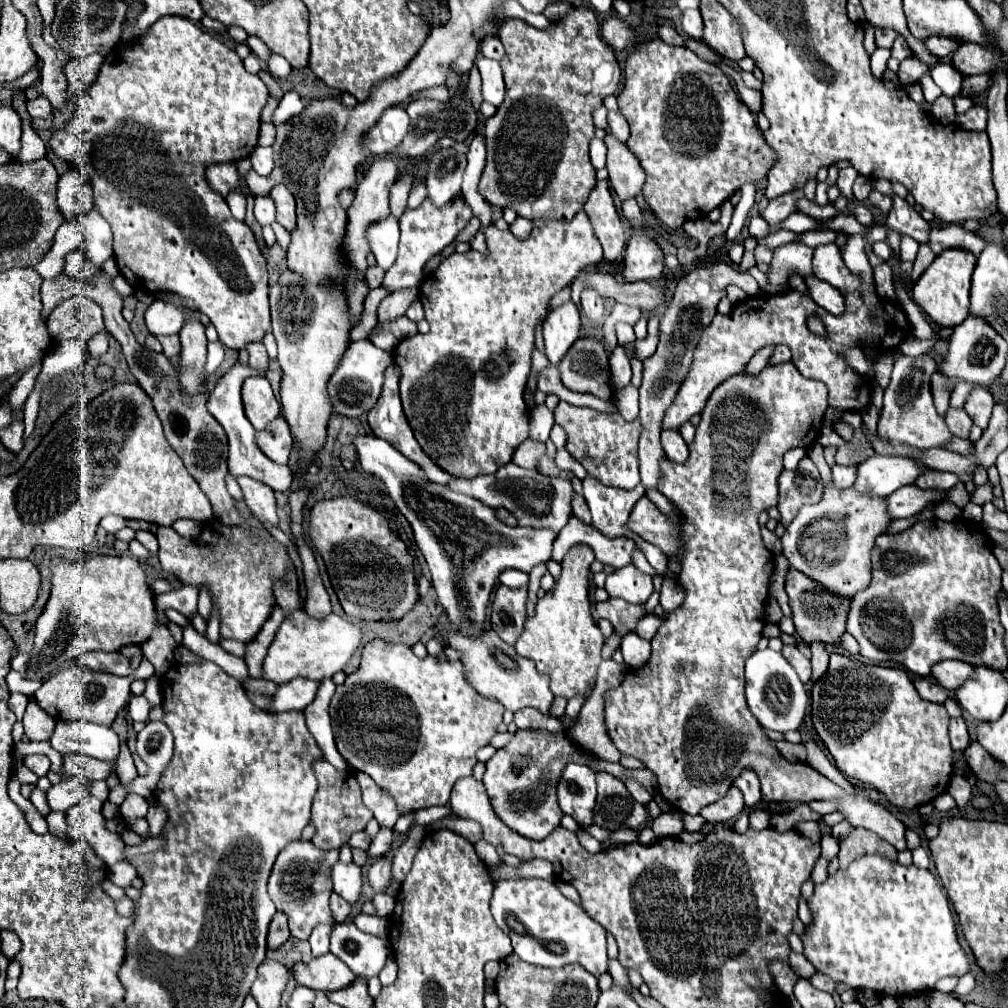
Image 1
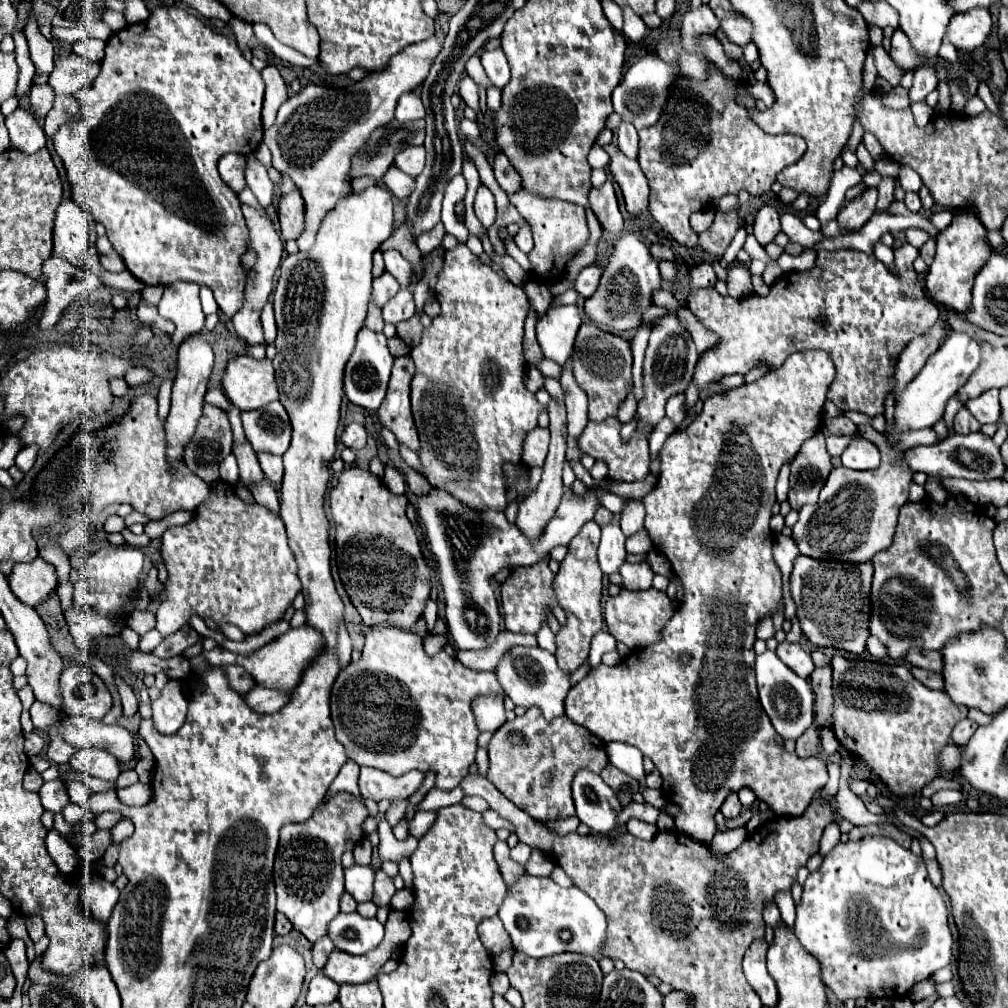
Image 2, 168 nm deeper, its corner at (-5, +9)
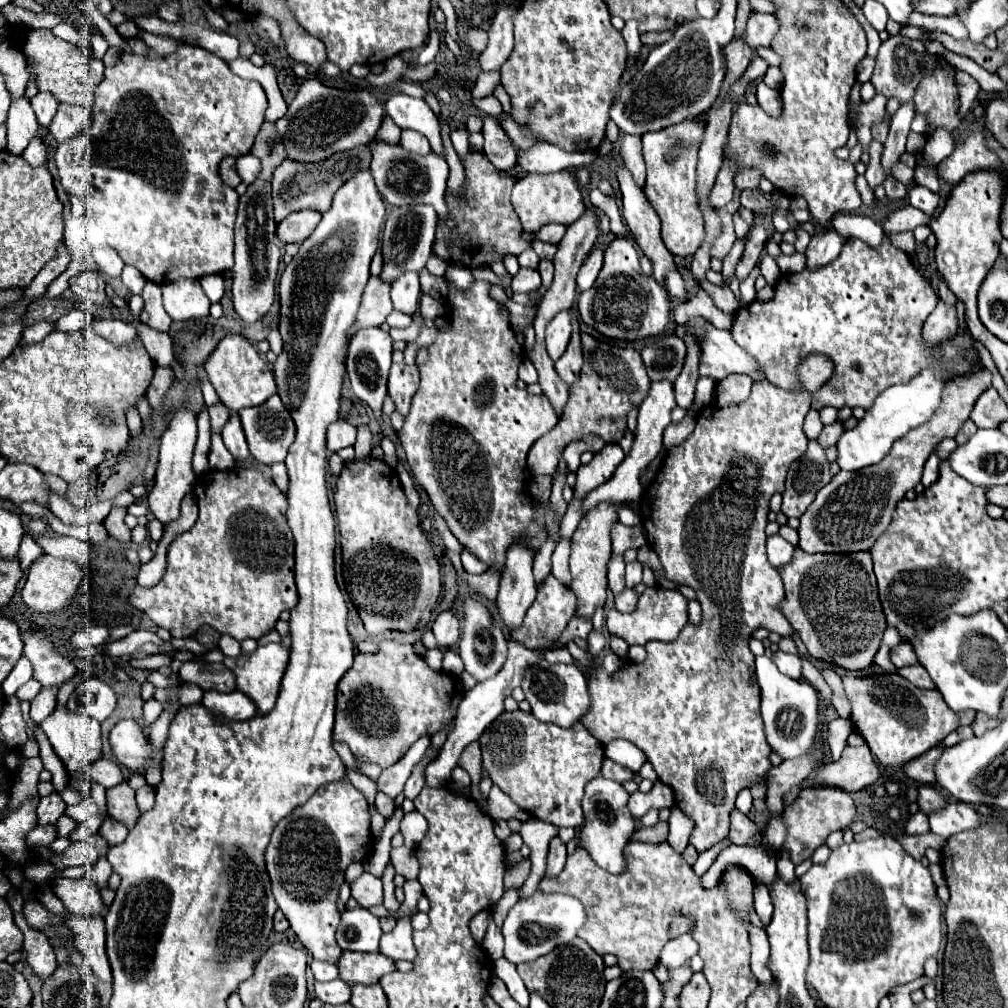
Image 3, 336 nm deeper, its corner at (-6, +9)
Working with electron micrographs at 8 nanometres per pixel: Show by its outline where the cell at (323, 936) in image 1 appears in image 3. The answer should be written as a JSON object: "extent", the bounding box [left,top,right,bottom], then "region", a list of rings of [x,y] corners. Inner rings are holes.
{"extent":[311,960,337,982],"region":[[[313,960],[311,964],[311,970],[315,974],[315,980],[317,982],[325,982],[325,980],[333,980],[337,978],[337,966],[335,964],[327,964],[327,962],[319,962],[319,960]]]}

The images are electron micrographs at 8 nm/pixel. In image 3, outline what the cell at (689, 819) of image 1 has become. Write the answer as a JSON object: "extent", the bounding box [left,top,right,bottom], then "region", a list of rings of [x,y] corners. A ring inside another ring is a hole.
{"extent":[579,776,635,874],"region":[[[603,776],[593,778],[585,786],[585,796],[583,796],[583,814],[585,822],[579,830],[579,846],[589,852],[589,856],[605,870],[611,874],[623,874],[625,872],[625,846],[631,840],[635,832],[635,818],[627,810],[627,790],[613,780],[607,780]]]}

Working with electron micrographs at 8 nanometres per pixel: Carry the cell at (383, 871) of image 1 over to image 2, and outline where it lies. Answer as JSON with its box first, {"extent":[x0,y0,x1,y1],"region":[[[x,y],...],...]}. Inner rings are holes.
{"extent":[372,870,396,906],"region":[[[378,870],[376,872],[376,882],[374,882],[374,898],[372,898],[372,902],[376,906],[388,906],[394,892],[396,892],[396,888],[392,884],[392,878],[384,870]]]}

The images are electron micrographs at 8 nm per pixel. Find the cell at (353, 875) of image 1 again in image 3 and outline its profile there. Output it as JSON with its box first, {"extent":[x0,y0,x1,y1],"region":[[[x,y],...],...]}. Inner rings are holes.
{"extent":[351,872,383,908],"region":[[[363,872],[353,884],[351,884],[351,896],[357,900],[361,908],[371,908],[383,904],[383,884],[379,878],[375,878],[369,872]]]}

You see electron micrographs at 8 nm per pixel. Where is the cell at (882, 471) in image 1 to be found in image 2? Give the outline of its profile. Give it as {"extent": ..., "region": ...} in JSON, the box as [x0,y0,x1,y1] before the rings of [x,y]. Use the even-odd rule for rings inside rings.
{"extent":[900,432,1006,480],"region":[[[974,432],[968,436],[952,434],[944,438],[936,446],[916,446],[906,452],[902,452],[900,462],[904,462],[912,472],[924,472],[928,476],[936,478],[968,478],[968,480],[990,480],[990,478],[1002,478],[1006,466],[1002,462],[1000,450],[992,444],[992,438],[984,436],[982,432]]]}

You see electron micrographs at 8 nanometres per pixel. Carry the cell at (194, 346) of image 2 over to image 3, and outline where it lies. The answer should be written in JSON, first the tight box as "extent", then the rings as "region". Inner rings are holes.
{"extent":[147,406,197,524],"region":[[[183,406],[177,410],[177,414],[173,416],[169,428],[165,430],[165,434],[161,438],[161,454],[159,454],[155,484],[147,496],[149,508],[161,524],[169,524],[179,518],[181,498],[191,490],[191,484],[195,480],[193,470],[191,470],[195,440],[197,440],[197,416],[187,406]]]}

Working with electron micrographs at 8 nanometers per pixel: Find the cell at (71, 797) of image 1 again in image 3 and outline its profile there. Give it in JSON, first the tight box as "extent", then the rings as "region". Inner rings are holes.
{"extent":[35,792,65,826],"region":[[[53,792],[51,796],[45,796],[39,800],[35,812],[37,812],[37,824],[39,826],[55,824],[65,812],[65,802],[61,800],[61,796],[57,792]]]}

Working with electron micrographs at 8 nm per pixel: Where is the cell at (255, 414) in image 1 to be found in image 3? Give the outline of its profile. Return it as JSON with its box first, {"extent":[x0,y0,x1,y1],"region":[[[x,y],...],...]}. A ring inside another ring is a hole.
{"extent":[205,332,275,412],"region":[[[229,332],[225,338],[221,338],[221,342],[205,360],[205,370],[209,374],[209,380],[219,400],[231,412],[239,412],[241,408],[247,408],[247,406],[261,406],[267,398],[275,394],[275,378],[273,378],[271,366],[257,354],[251,342],[241,334]]]}

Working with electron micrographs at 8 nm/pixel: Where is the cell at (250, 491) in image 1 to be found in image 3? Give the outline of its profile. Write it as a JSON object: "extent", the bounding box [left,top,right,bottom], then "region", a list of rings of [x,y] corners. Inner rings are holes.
{"extent":[221,414,251,462],"region":[[[231,414],[229,422],[221,430],[221,436],[223,436],[223,442],[225,442],[227,450],[233,454],[233,458],[237,462],[247,462],[251,458],[249,446],[247,446],[243,428],[241,428],[241,420],[239,420],[237,414]]]}

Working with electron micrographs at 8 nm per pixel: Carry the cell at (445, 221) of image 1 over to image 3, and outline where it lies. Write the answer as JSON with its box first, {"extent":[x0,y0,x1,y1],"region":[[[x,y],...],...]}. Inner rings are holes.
{"extent":[348,276,393,339],"region":[[[371,276],[363,290],[357,320],[349,328],[348,338],[350,339],[361,326],[381,326],[385,318],[391,314],[391,310],[393,306],[389,298],[389,284]]]}

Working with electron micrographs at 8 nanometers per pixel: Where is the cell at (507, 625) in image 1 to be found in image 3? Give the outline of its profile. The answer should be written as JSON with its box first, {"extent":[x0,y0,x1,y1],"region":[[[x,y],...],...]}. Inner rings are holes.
{"extent":[511,574,577,650],"region":[[[549,574],[547,580],[537,588],[537,598],[531,604],[531,608],[527,610],[523,626],[519,630],[511,632],[511,640],[517,640],[517,642],[529,646],[531,650],[557,648],[561,632],[565,630],[567,622],[575,616],[575,608],[577,608],[577,598],[575,598],[573,590],[569,590],[569,586],[563,586],[555,576]]]}

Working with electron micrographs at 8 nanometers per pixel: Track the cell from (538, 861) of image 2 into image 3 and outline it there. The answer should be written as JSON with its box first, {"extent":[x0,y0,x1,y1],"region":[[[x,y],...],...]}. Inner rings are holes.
{"extent":[503,860,531,892],"region":[[[529,860],[513,866],[513,868],[505,874],[505,880],[503,880],[503,882],[505,882],[505,892],[511,890],[511,888],[521,888],[523,882],[525,882],[525,878],[529,876],[529,870],[531,870],[531,862],[529,862]]]}

